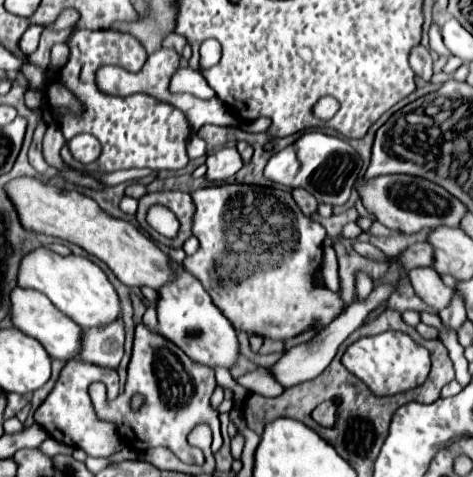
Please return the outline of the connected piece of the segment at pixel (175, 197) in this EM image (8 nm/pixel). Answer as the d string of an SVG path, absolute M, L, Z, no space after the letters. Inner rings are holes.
M161 191L161 193L147 193L147 195L143 195L143 197L139 199L139 207L137 207L135 217L137 217L139 225L143 227L143 231L149 233L151 239L155 239L155 241L159 241L159 243L163 243L163 245L167 245L167 247L179 249L179 247L183 247L185 239L191 235L193 213L195 213L195 205L193 205L193 199L191 199L189 193L181 193L181 191ZM151 205L165 205L165 207L169 207L169 209L175 213L175 217L177 217L179 223L181 223L179 233L177 233L175 239L167 239L167 237L159 235L157 231L153 231L153 229L149 227L149 223L145 221L145 213L147 213L147 209L149 209Z

